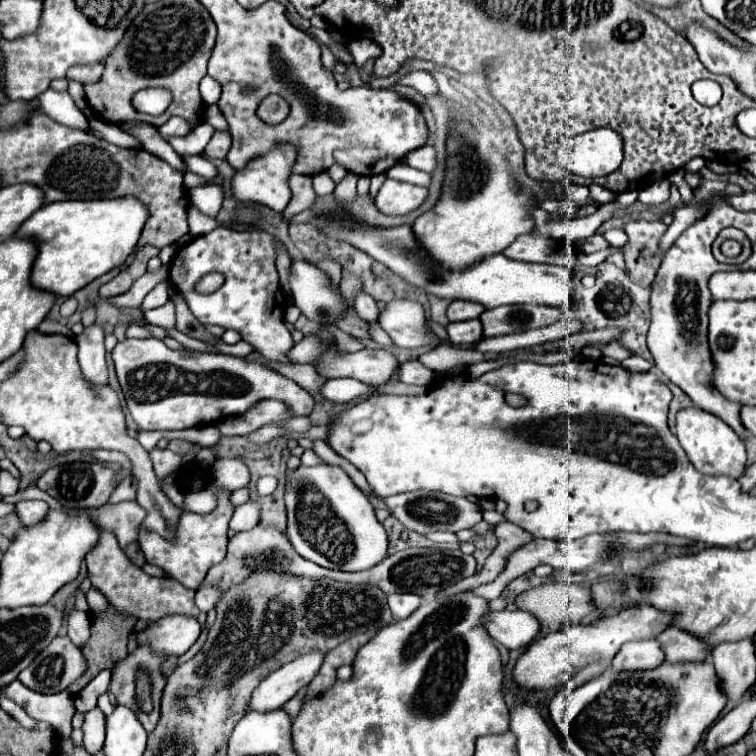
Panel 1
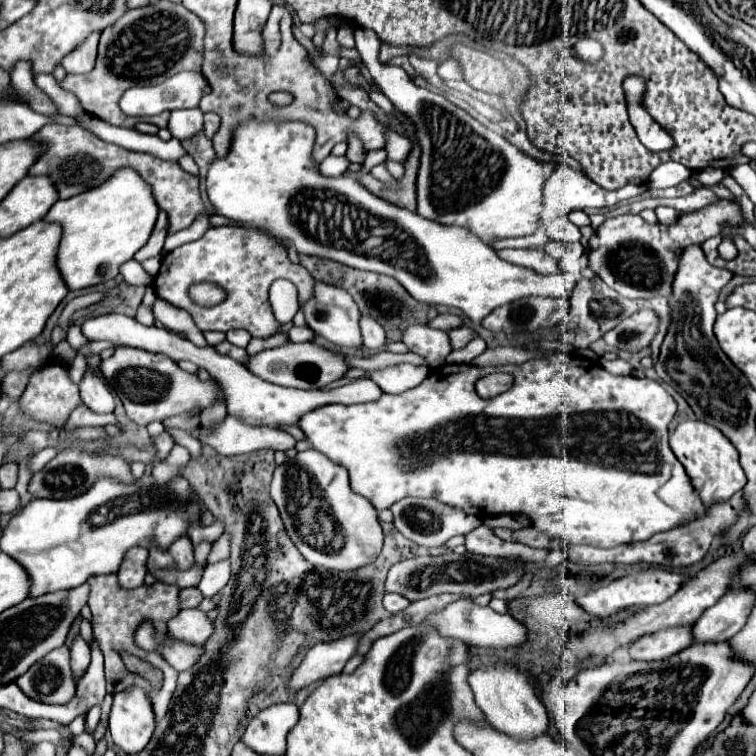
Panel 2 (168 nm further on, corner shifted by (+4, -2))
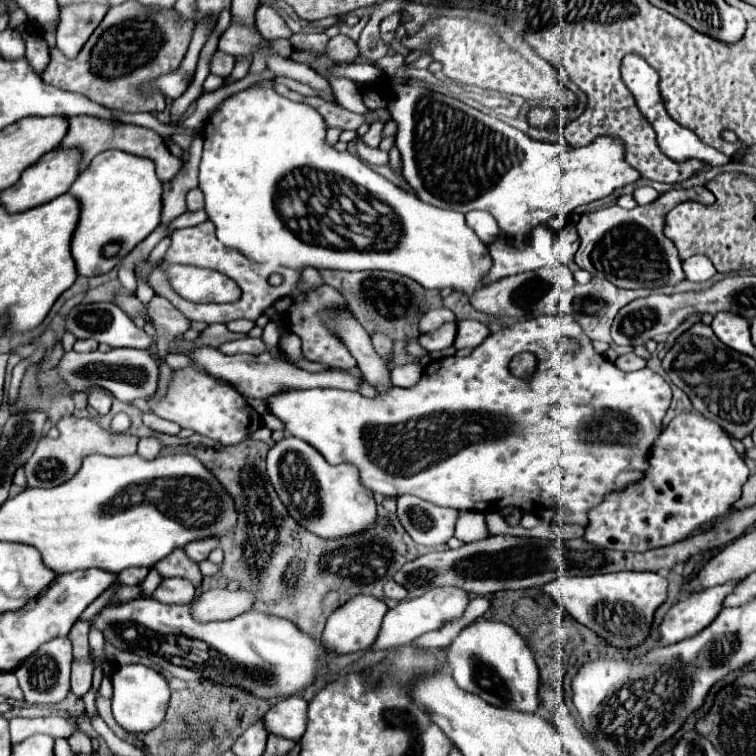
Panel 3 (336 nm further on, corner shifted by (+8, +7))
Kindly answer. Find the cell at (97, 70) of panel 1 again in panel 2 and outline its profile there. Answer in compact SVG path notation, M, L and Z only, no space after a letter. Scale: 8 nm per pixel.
M94 32L90 34L90 38L86 38L86 42L82 42L82 46L78 46L78 50L72 50L70 54L66 54L66 58L62 60L62 66L66 68L66 72L86 74L94 68L98 38L100 38L100 32Z

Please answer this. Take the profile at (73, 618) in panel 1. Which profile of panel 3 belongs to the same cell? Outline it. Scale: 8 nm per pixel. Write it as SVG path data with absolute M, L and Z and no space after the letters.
M90 657L72 661L72 693L76 697L82 697L90 689L92 671L94 671L94 663Z

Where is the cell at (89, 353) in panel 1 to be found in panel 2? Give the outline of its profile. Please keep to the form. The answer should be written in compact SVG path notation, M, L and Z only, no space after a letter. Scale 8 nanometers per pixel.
M86 370L80 384L80 398L96 414L114 412L114 396L108 388L108 382L102 380L98 370Z

